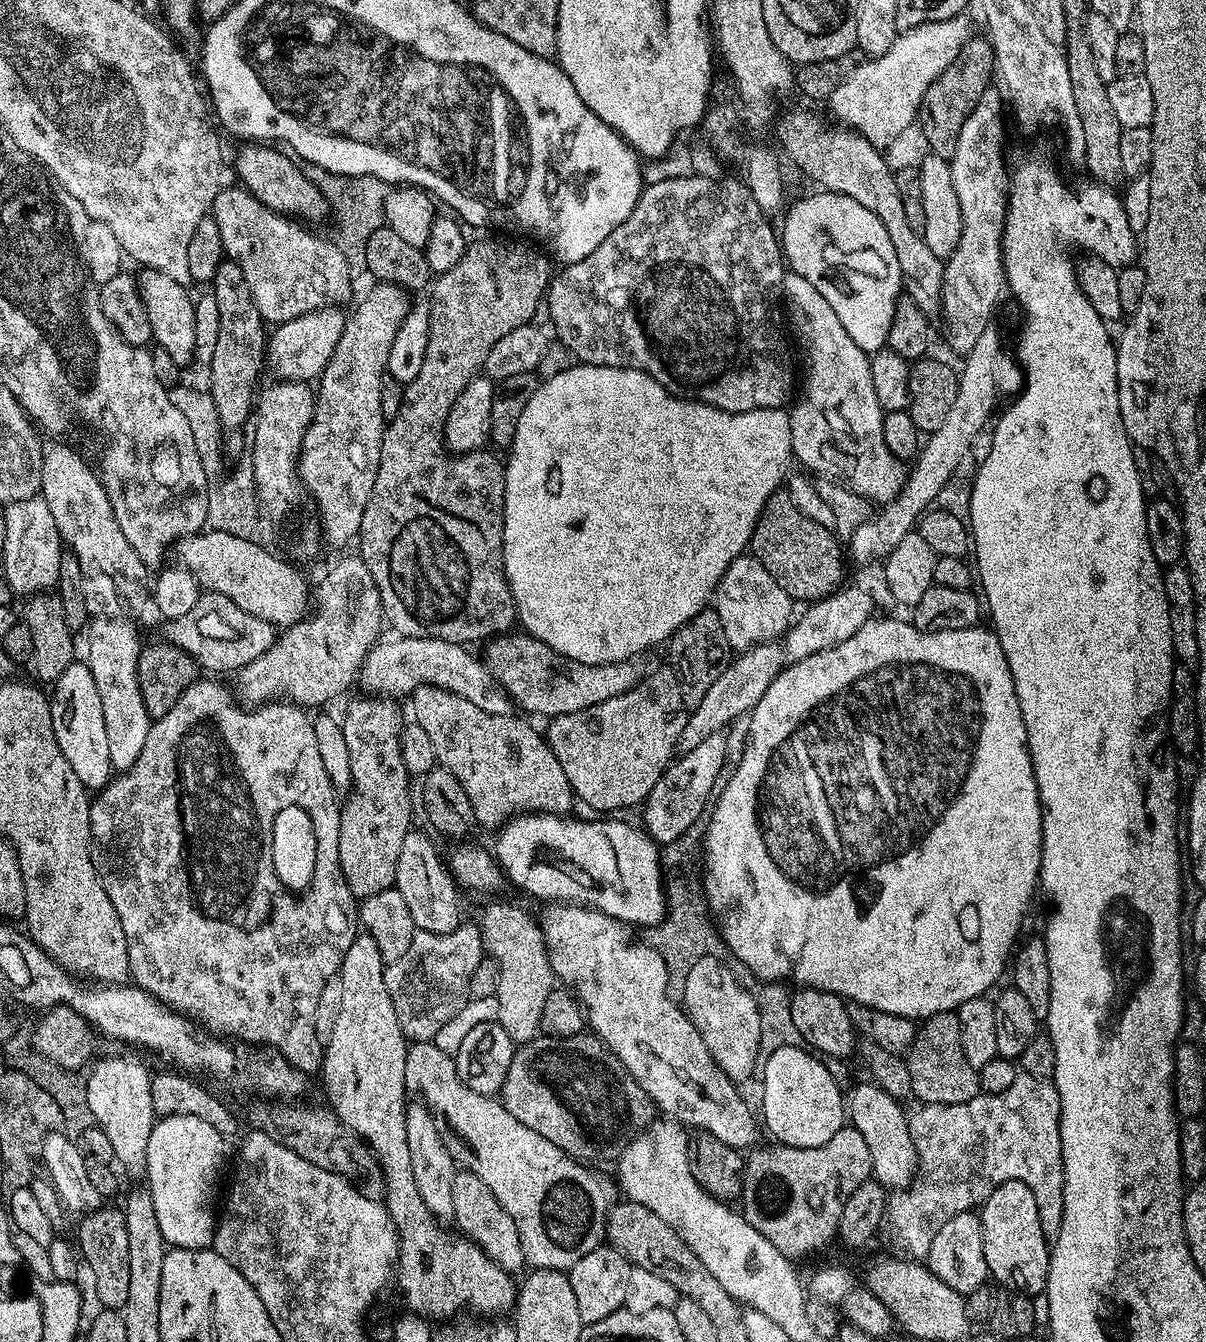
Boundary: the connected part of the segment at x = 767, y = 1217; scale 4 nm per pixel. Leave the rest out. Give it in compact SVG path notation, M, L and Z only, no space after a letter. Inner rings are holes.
M845 1126L822 1146L813 1148L791 1148L789 1144L779 1142L769 1143L769 1148L763 1146L747 1153L744 1161L744 1189L740 1191L739 1199L744 1200L742 1214L754 1230L766 1238L775 1248L793 1262L799 1262L803 1256L812 1256L823 1248L828 1248L837 1239L840 1230L840 1219L846 1206L846 1198L862 1186L862 1182L872 1176L870 1149L866 1146L862 1134L851 1126Z

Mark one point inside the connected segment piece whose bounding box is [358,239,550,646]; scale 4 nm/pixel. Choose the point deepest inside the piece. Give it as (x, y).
(432, 535)

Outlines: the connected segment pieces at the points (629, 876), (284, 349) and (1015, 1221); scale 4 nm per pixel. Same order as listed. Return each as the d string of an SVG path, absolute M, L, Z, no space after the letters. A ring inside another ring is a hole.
M533 812L511 817L499 829L494 855L505 877L543 902L583 904L597 908L602 914L613 916L623 924L657 925L666 913L665 869L660 869L660 852L655 840L643 827L627 824L620 818L575 820L572 814Z
M336 306L319 308L316 312L307 312L275 325L266 340L267 366L272 367L282 380L312 382L319 378L324 373L326 362L330 362L330 354L334 354L334 346L338 346L338 338L342 338L346 316L340 311Z
M1007 1180L998 1185L986 1198L979 1209L980 1229L982 1230L982 1254L988 1267L988 1275L999 1287L1012 1294L1039 1297L1048 1286L1049 1237L1044 1234L1044 1224L1038 1218L1038 1202L1034 1202L1034 1190L1017 1180Z

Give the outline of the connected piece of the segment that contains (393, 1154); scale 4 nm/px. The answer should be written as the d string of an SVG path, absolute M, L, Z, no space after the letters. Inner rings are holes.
M358 934L350 942L344 961L338 973L342 982L342 1007L334 1022L334 1034L324 1044L324 1092L328 1095L327 1103L337 1118L355 1132L371 1148L380 1164L384 1175L384 1199L392 1224L396 1228L399 1240L399 1252L394 1265L395 1275L400 1275L400 1292L415 1315L452 1316L459 1308L477 1308L480 1312L500 1312L503 1308L511 1309L516 1302L518 1284L507 1270L497 1264L479 1244L475 1244L463 1234L451 1236L444 1228L439 1228L437 1217L429 1212L426 1202L418 1194L414 1174L410 1168L410 1154L406 1146L406 1107L405 1082L406 1060L409 1041L402 1026L398 1026L398 1014L394 1014L394 1002L386 994L384 959L378 952L374 938Z

